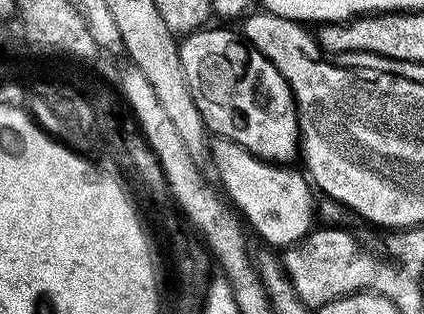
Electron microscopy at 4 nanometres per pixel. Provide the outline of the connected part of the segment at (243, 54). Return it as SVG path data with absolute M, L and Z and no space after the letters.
M202 27L196 33L188 34L180 42L183 72L187 74L187 83L199 107L201 118L205 121L210 134L220 135L226 141L233 141L251 151L263 161L270 163L289 163L299 153L299 122L297 119L297 102L289 90L289 84L283 75L268 61L263 54L253 48L248 41L232 33L232 28L209 29Z

